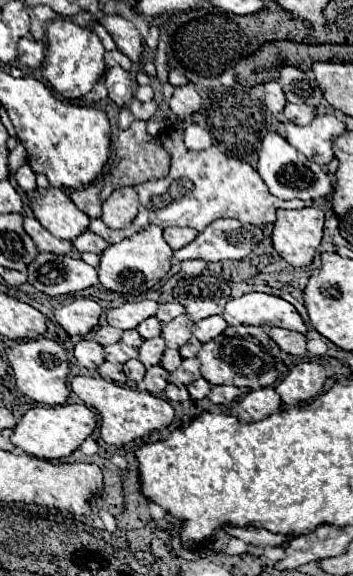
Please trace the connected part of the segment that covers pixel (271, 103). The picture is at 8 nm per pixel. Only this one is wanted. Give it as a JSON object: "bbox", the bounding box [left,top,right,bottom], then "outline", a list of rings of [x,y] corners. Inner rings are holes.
{"bbox":[264,81,286,115],"outline":[[[270,81],[264,85],[264,105],[268,111],[272,111],[274,115],[282,113],[284,105],[286,105],[286,97],[282,93],[282,87],[278,81]]]}

